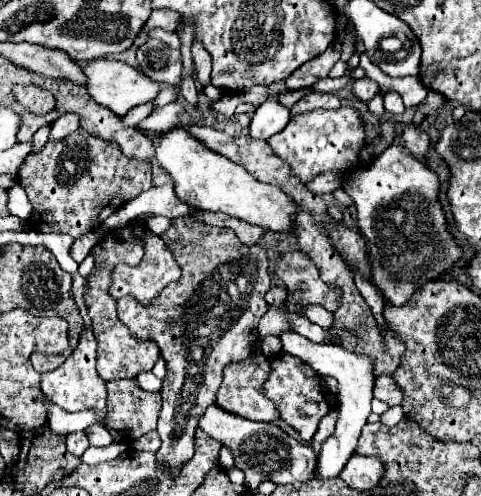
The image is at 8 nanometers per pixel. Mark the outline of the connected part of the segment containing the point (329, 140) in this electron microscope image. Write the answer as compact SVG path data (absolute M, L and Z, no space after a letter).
M341 107L335 111L319 109L311 113L293 115L287 127L269 139L269 145L273 147L275 155L279 155L283 161L291 165L293 175L297 175L303 183L309 183L319 173L331 169L345 169L345 171L357 169L361 165L359 151L365 145L365 133L359 113L355 109L351 107Z

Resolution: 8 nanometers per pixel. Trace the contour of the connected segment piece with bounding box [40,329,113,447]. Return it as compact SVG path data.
M85 329L83 335L79 337L79 345L77 349L67 357L67 361L49 373L41 375L41 389L43 393L55 401L59 407L63 407L65 411L83 411L83 409L99 409L99 421L87 429L87 437L91 441L91 445L95 447L107 447L113 443L111 433L105 427L105 417L107 417L107 389L105 389L105 381L97 375L95 369L95 353L97 353L97 341L91 329Z

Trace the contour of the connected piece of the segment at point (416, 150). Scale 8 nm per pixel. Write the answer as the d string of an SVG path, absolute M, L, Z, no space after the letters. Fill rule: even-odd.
M403 125L401 139L403 139L405 147L413 155L427 157L427 151L429 151L429 135L425 131L421 131L419 127L413 127L413 125Z

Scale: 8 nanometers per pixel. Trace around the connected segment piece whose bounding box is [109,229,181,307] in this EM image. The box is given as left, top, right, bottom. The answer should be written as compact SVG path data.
M143 229L143 241L147 247L145 247L145 257L141 262L135 267L121 263L113 271L113 283L109 287L109 295L115 301L129 295L137 303L147 307L151 303L151 299L155 299L159 295L159 291L163 291L163 287L167 287L171 281L177 281L181 277L181 269L179 269L177 261L173 259L171 251L167 249L167 245L163 243L163 239L159 235L153 235L151 231Z

